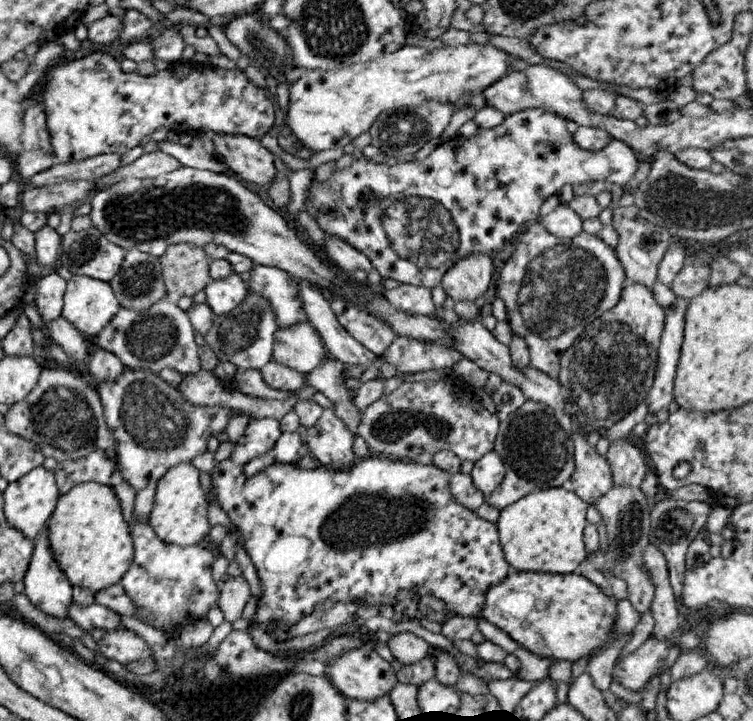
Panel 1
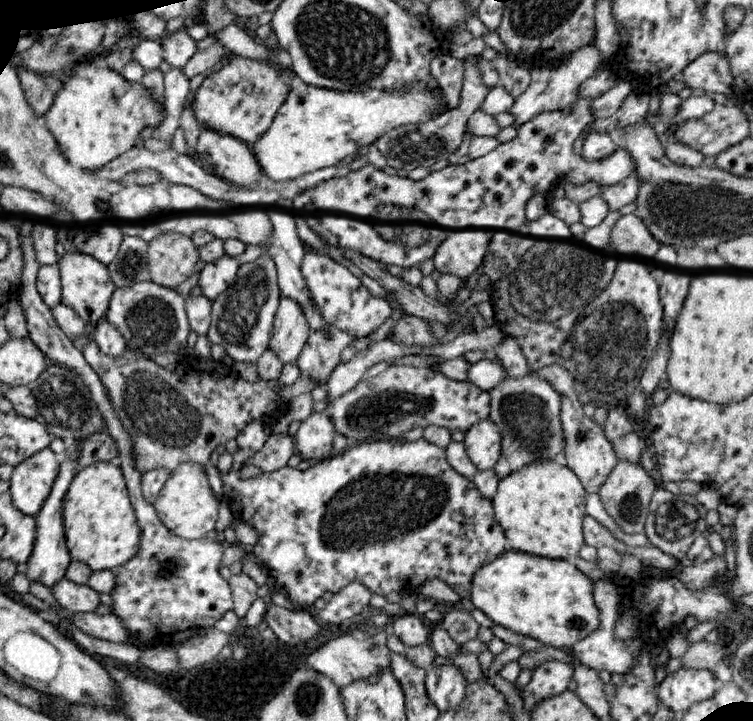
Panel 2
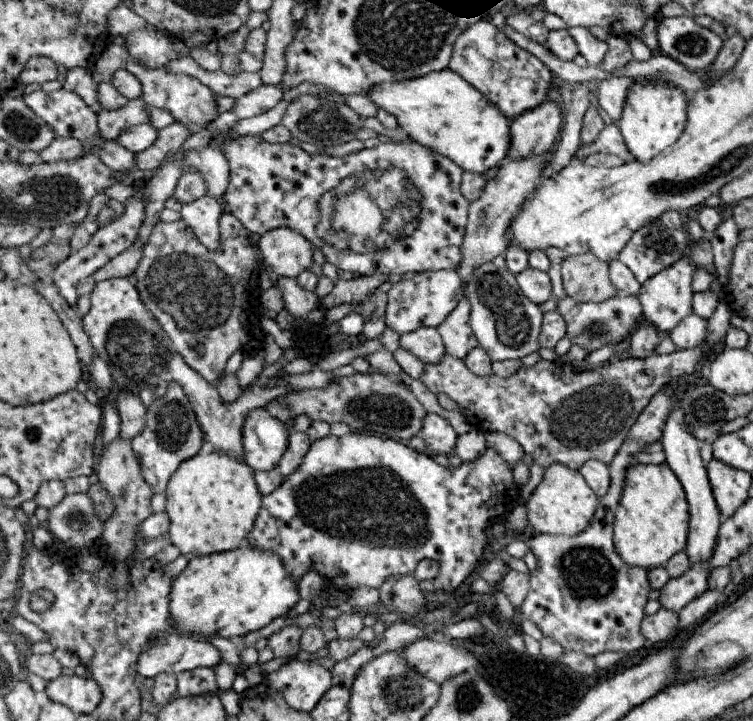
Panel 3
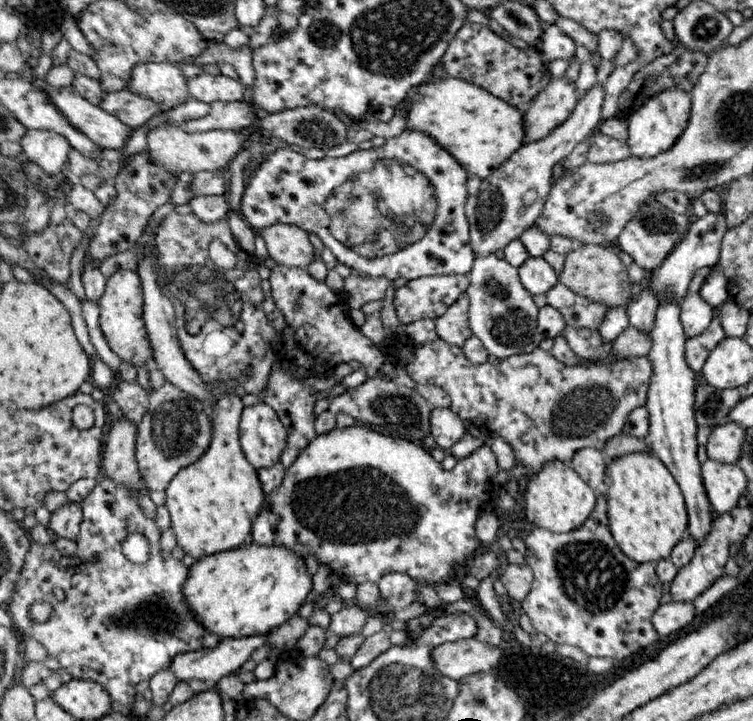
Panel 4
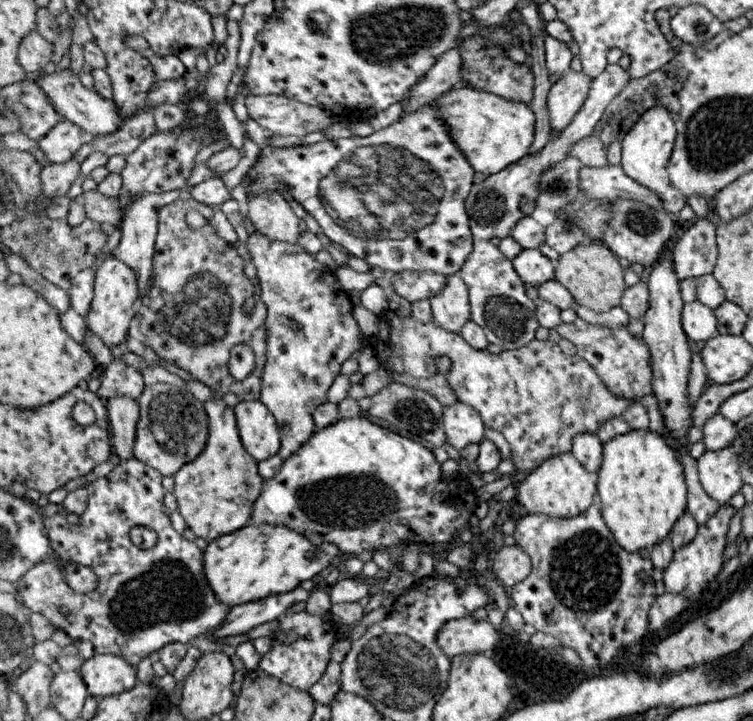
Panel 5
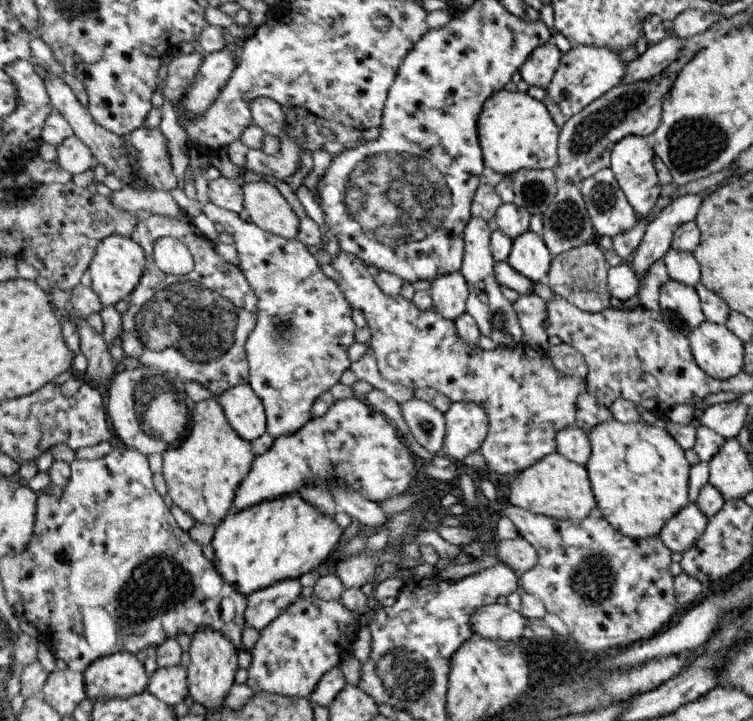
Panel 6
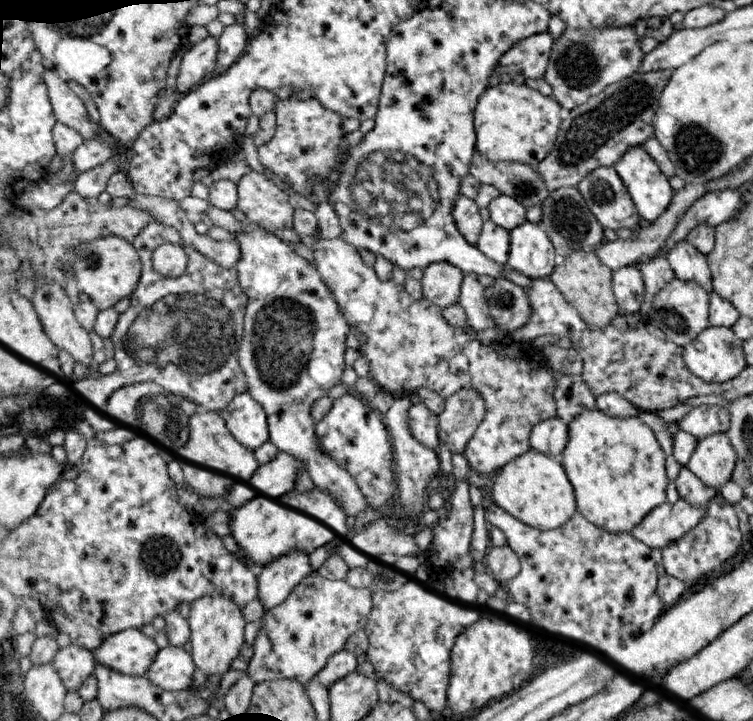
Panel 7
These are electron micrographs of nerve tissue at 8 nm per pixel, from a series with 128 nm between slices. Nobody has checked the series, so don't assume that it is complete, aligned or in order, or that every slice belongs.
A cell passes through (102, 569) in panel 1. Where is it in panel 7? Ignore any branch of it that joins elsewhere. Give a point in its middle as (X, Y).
(620, 471)

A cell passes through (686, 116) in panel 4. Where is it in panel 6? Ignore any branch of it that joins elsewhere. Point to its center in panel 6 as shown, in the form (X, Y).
(632, 159)

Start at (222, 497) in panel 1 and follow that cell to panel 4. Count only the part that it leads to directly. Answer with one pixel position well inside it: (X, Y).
(371, 506)

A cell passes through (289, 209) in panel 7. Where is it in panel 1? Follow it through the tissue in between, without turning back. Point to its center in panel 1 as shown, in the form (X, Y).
(465, 281)

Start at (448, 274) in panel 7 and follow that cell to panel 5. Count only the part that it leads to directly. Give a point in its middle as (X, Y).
(452, 309)

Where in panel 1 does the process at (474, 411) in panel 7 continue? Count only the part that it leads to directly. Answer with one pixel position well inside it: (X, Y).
(328, 441)

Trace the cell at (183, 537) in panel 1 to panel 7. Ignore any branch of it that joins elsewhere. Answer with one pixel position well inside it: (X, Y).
(536, 489)

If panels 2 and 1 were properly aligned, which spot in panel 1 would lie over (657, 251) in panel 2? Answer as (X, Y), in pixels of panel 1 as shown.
(666, 238)

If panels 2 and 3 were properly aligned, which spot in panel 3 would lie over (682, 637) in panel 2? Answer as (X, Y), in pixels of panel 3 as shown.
(71, 649)

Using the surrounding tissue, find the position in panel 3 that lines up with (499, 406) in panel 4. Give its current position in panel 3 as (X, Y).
(500, 409)

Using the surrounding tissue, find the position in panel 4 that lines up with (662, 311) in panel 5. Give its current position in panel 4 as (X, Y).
(665, 305)

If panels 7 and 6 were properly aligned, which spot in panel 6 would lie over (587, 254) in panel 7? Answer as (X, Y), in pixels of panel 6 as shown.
(580, 249)

